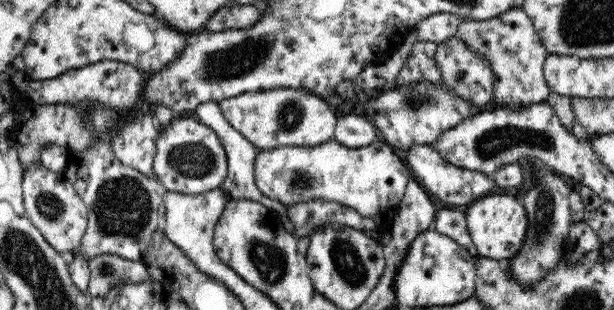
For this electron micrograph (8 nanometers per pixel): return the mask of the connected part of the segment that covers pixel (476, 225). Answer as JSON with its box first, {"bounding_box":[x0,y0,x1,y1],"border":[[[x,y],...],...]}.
{"bounding_box":[466,191,528,261],"border":[[[497,191],[474,201],[474,204],[467,209],[466,222],[478,256],[501,261],[514,257],[518,250],[521,250],[520,246],[528,226],[528,217],[522,202],[516,200],[514,196]]]}

